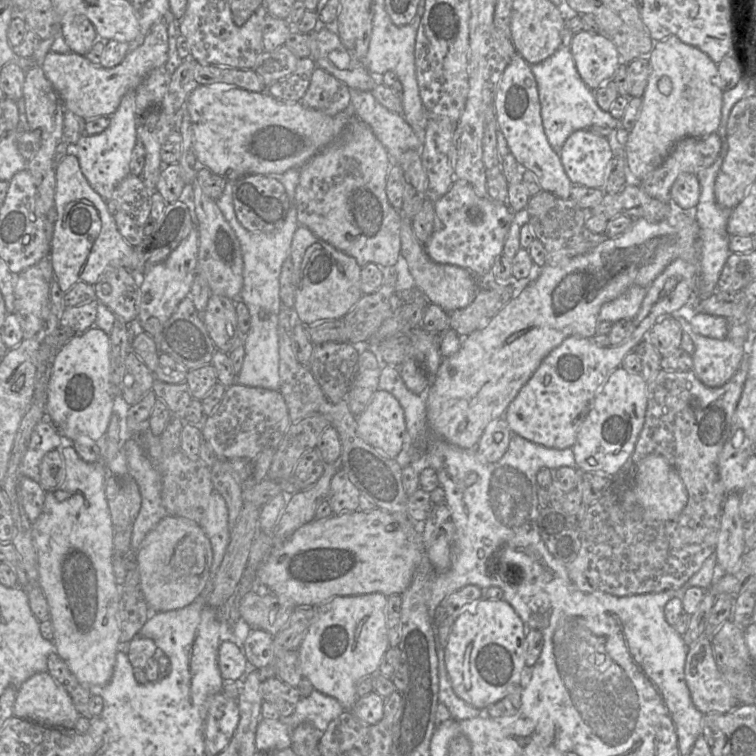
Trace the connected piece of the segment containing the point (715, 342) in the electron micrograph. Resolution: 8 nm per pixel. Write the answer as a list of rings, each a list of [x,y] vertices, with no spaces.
[[[677,311],[672,316],[694,343],[692,370],[697,378],[711,388],[727,383],[746,356],[746,344],[737,345],[728,338],[715,339],[703,336],[697,333],[690,322],[680,316]]]

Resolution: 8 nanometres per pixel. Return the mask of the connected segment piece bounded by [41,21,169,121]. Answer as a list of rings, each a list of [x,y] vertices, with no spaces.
[[[157,22],[146,35],[142,45],[130,51],[123,61],[113,68],[94,65],[85,56],[69,52],[60,54],[49,51],[41,65],[46,78],[51,82],[66,111],[82,117],[86,121],[100,116],[110,117],[119,107],[121,99],[129,91],[136,91],[139,85],[156,68],[162,67],[168,60],[168,26],[166,22]]]

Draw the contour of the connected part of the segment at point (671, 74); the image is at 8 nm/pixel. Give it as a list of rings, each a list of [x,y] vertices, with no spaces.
[[[677,36],[655,41],[648,57],[651,73],[642,96],[639,118],[629,132],[625,145],[625,155],[631,172],[631,181],[640,182],[646,175],[657,169],[665,161],[675,144],[686,137],[707,137],[717,133],[721,120],[723,91],[719,86],[718,64],[692,45],[682,42]]]

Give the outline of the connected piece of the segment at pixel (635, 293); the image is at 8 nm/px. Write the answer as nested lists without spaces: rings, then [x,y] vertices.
[[[632,286],[620,297],[605,303],[599,312],[598,319],[617,322],[621,319],[634,319],[638,314],[642,302],[647,294],[647,288]]]

